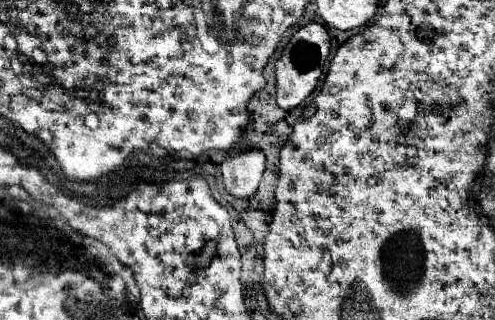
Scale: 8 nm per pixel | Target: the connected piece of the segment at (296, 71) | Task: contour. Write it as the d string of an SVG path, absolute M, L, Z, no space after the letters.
M311 22L303 28L299 28L299 32L285 46L283 56L277 60L277 68L275 68L276 101L279 107L283 110L293 110L317 88L317 82L323 74L327 58L329 58L327 28L317 24L317 22Z

